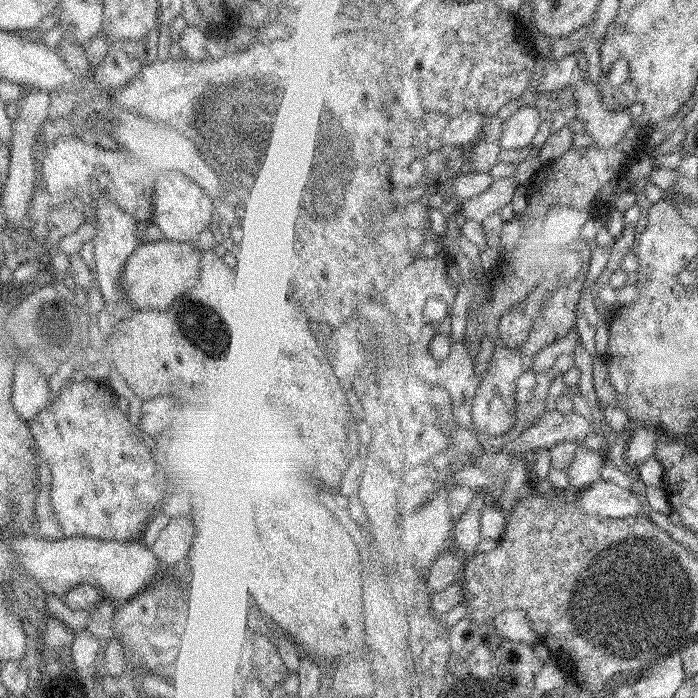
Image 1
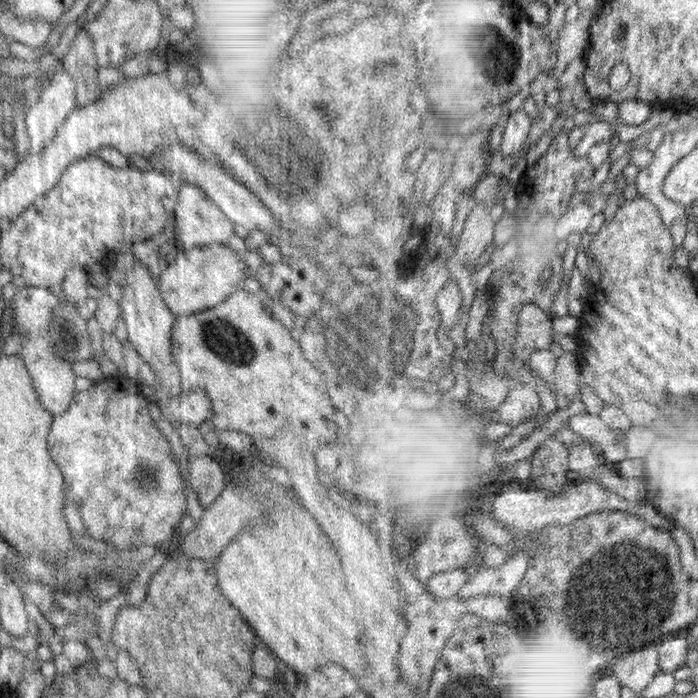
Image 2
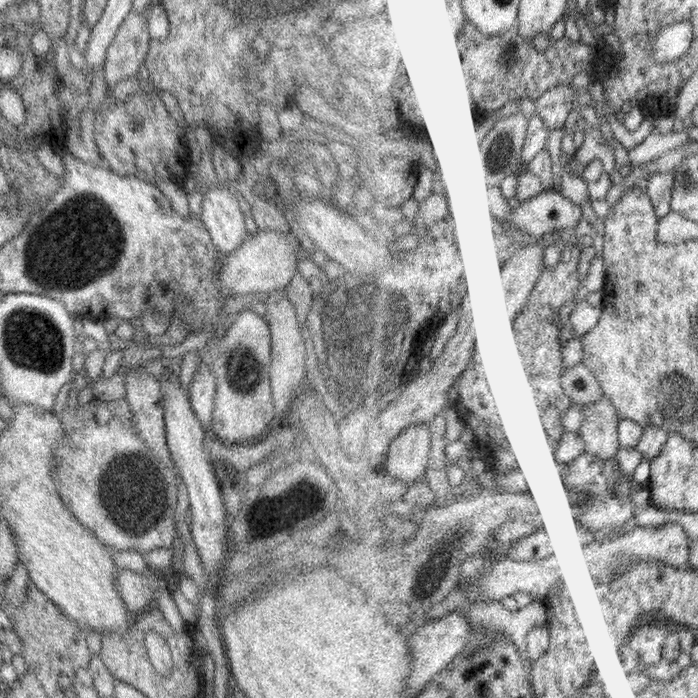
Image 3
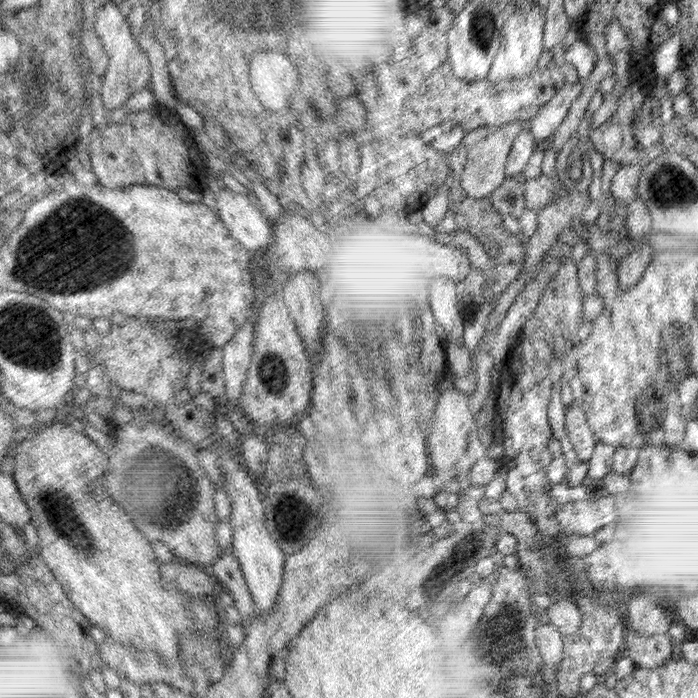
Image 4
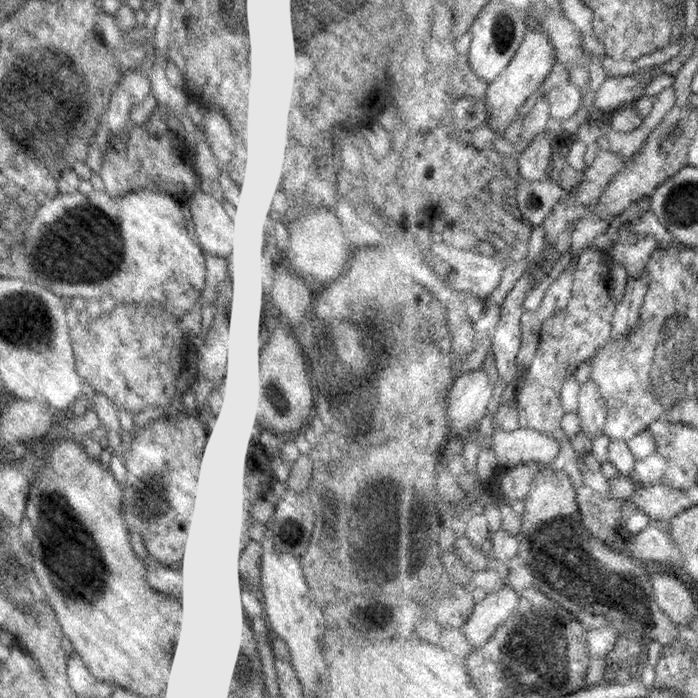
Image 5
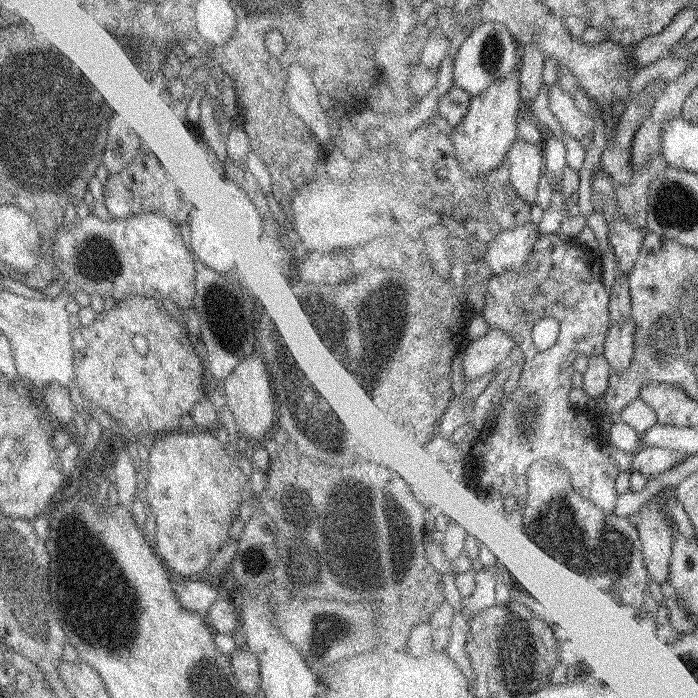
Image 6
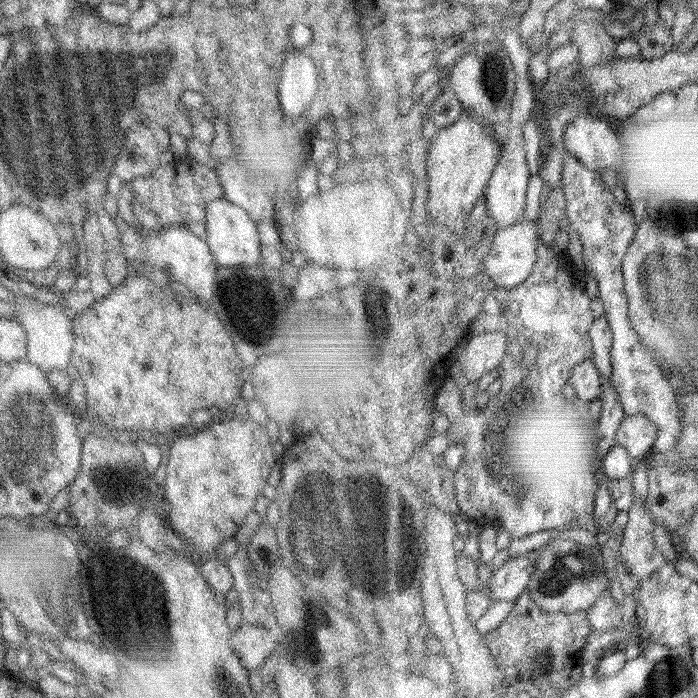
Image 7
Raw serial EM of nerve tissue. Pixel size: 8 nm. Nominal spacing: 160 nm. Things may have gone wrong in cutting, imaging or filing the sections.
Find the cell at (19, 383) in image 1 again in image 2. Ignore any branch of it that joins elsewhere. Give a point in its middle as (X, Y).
(33, 308)

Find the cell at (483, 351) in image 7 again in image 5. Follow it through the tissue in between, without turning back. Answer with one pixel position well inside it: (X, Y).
(468, 400)

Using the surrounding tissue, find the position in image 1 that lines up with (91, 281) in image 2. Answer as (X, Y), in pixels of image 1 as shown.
(78, 273)

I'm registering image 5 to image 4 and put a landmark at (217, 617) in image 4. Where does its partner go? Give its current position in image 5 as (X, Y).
(174, 609)

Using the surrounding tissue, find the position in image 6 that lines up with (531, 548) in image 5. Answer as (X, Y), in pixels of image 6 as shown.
(523, 525)

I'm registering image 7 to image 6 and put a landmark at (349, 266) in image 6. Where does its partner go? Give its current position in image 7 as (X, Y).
(335, 287)

